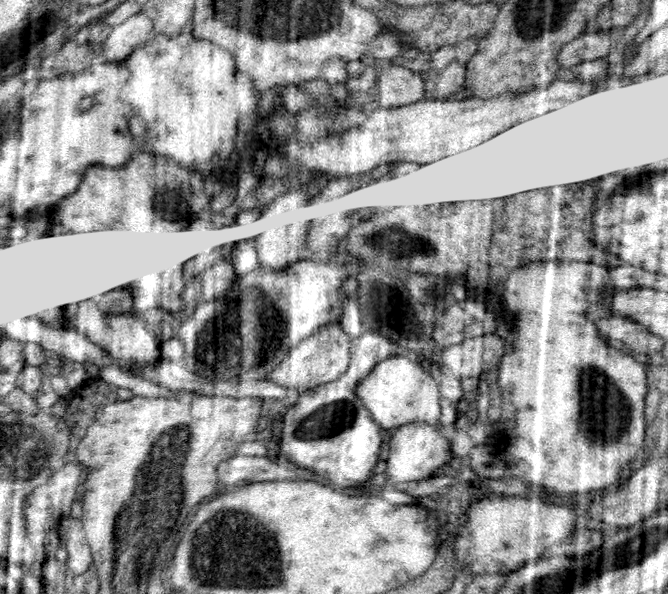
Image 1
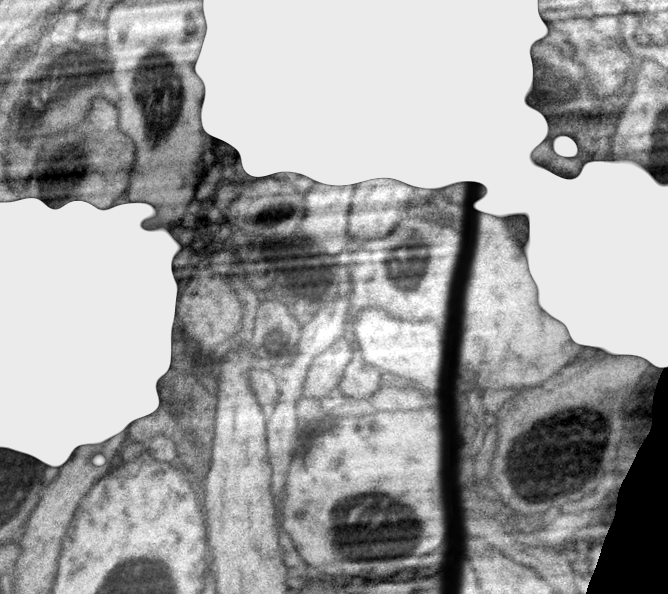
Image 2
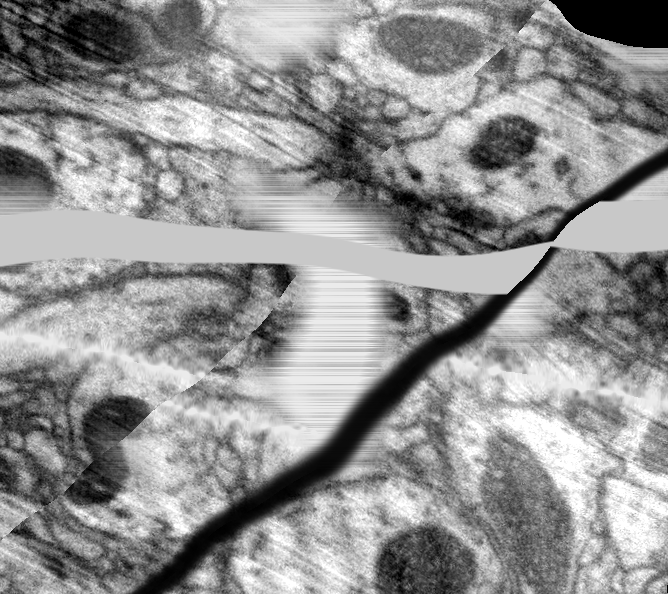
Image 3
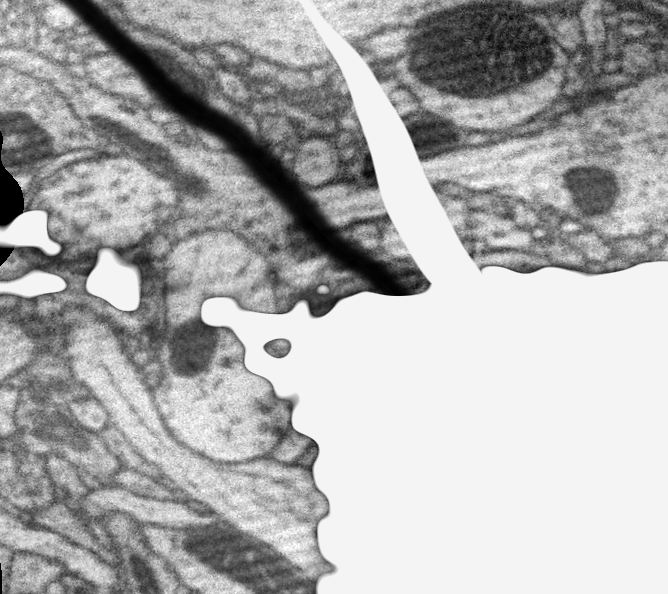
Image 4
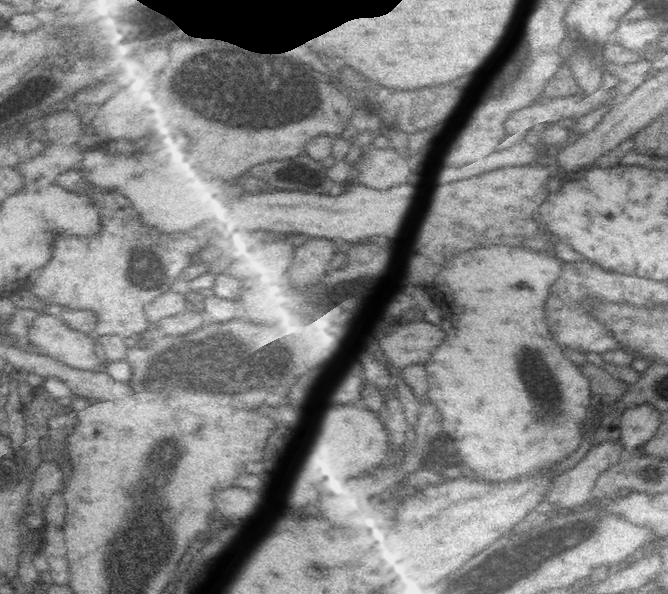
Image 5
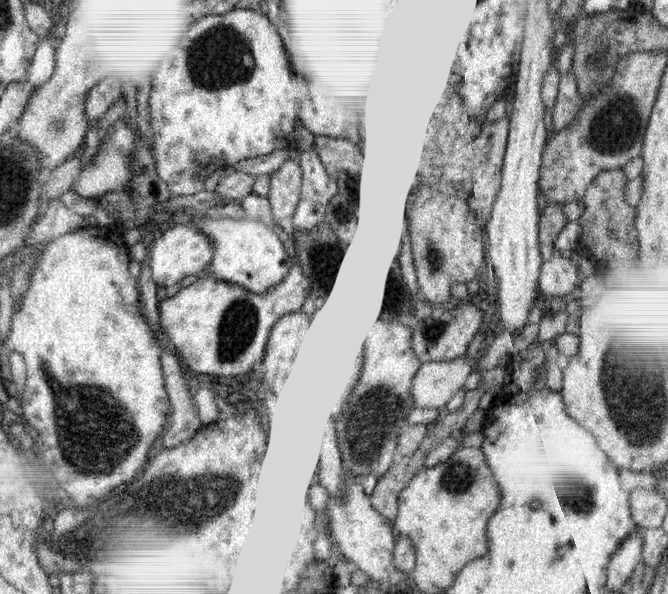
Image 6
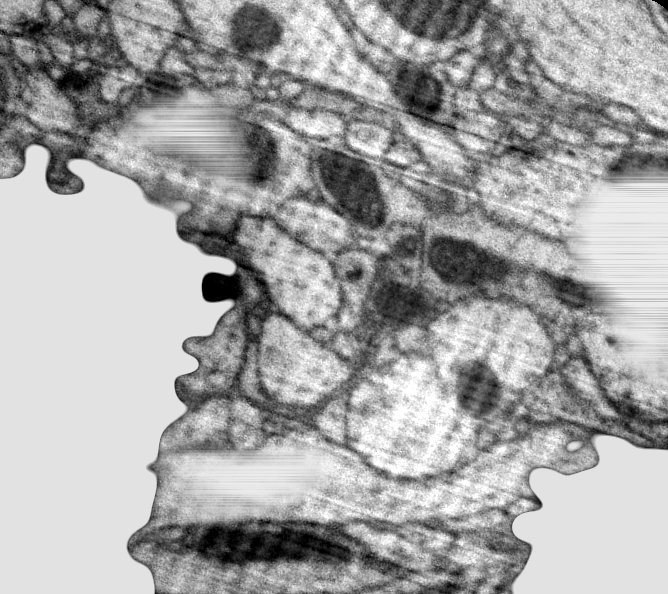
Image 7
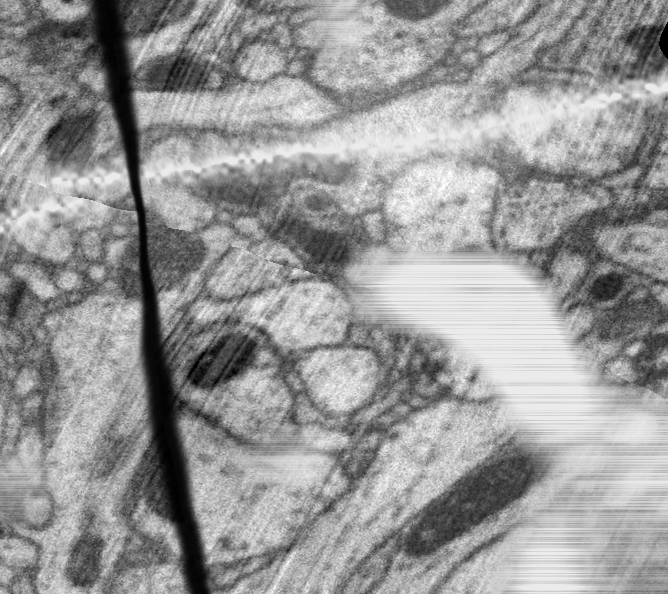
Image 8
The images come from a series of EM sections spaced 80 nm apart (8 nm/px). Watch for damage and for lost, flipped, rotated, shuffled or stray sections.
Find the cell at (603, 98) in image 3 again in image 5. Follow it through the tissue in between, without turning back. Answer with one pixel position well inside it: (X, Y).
(121, 119)

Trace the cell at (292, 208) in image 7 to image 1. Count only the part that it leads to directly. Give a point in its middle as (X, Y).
(323, 360)

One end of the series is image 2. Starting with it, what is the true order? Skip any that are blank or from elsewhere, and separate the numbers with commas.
2, 3, 6, 1, 5, 8, 4, 7

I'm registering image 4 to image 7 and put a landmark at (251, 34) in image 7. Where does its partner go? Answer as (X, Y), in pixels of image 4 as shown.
(595, 191)

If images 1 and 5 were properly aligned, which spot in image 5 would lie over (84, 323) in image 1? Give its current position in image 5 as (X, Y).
(36, 339)

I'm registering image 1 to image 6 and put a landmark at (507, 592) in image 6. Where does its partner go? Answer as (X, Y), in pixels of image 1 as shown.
(51, 156)

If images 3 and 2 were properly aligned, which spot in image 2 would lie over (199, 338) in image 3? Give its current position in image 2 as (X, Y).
(267, 449)

